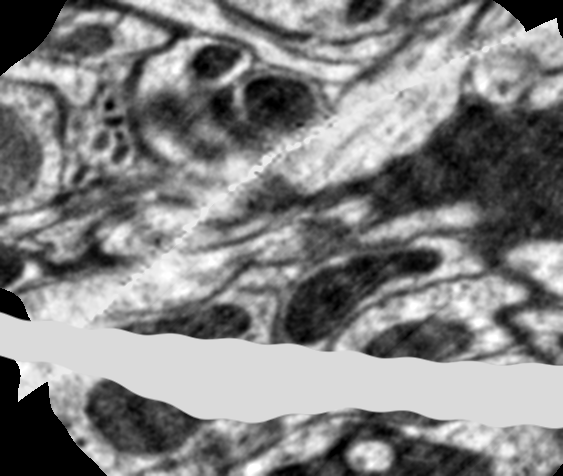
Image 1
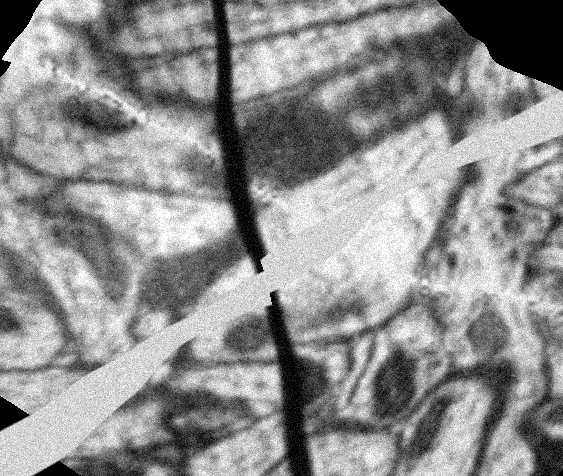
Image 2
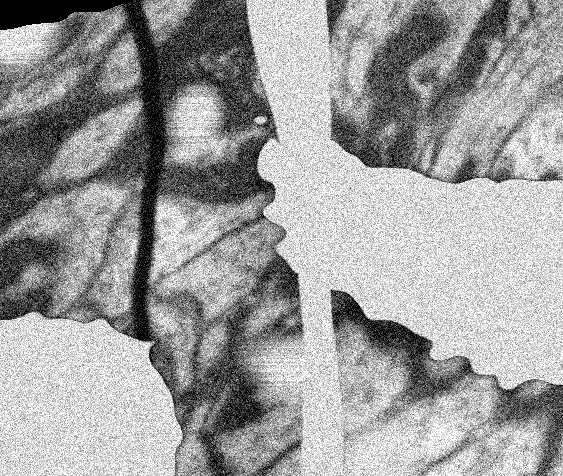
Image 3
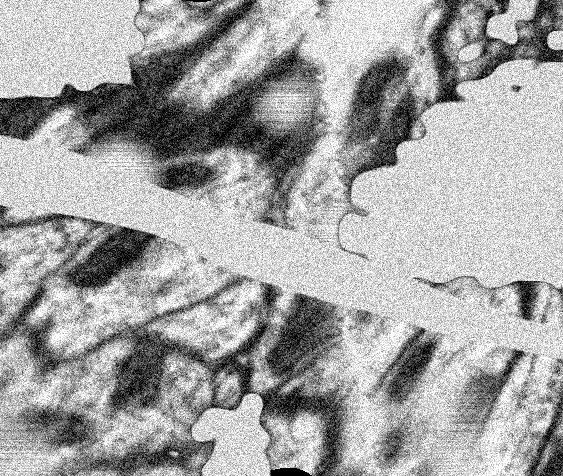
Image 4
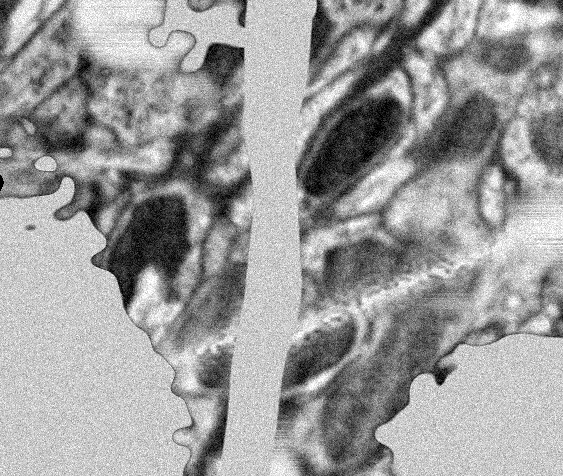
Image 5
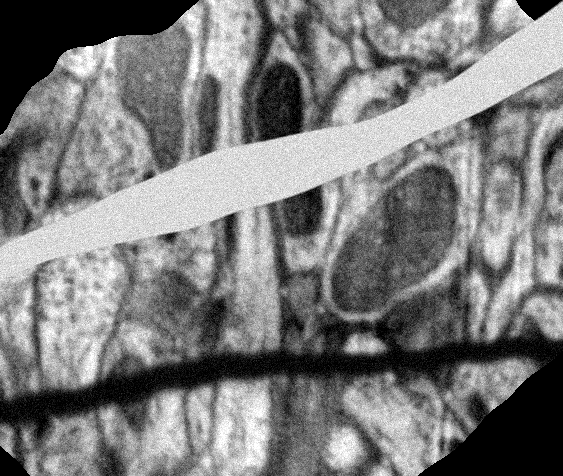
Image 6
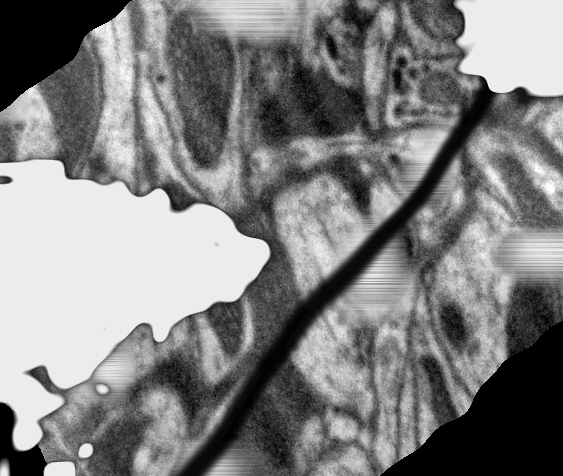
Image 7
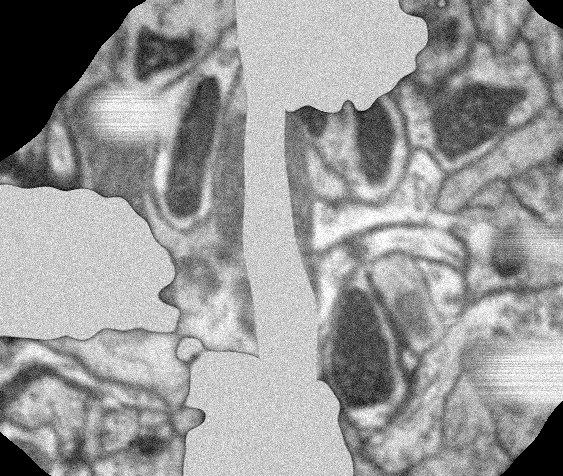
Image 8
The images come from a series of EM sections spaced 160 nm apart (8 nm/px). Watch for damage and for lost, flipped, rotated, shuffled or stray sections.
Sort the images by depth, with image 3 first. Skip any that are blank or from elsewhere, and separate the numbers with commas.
3, 4, 2, 7, 1, 6, 5, 8

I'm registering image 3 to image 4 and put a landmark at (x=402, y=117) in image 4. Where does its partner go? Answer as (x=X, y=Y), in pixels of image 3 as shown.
(x=406, y=139)

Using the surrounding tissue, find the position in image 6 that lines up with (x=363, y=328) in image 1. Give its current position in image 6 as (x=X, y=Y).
(x=158, y=330)

